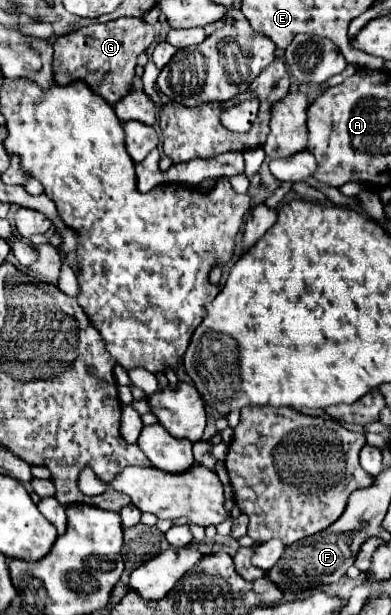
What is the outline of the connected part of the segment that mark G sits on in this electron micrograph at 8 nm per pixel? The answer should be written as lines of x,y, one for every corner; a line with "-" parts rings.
117,18
111,22
91,22
77,32
59,36
53,44
53,78
57,84
67,84
69,80
87,82
95,94
115,104
121,96
131,90
135,78
137,56
154,41
153,24
143,18

